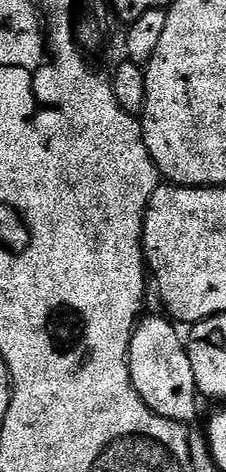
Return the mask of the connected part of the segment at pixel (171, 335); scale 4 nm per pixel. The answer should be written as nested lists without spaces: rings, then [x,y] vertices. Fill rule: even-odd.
[[[144,316],[137,322],[128,353],[130,380],[138,396],[142,396],[155,414],[172,418],[175,422],[191,424],[200,414],[201,402],[194,380],[194,368],[190,368],[185,339],[175,330],[177,327],[167,317],[164,318]]]

